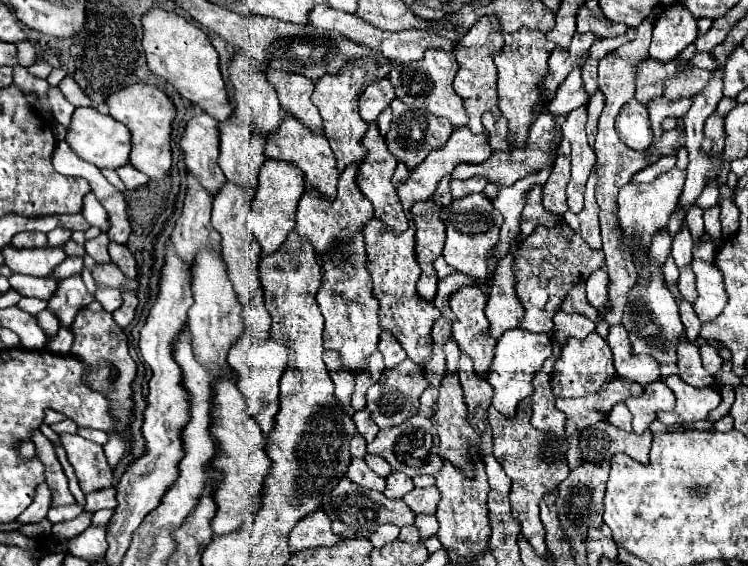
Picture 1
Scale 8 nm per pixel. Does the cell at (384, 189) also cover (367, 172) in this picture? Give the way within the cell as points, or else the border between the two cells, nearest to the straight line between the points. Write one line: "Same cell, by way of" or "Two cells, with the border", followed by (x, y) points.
Same cell, by way of (376, 178)

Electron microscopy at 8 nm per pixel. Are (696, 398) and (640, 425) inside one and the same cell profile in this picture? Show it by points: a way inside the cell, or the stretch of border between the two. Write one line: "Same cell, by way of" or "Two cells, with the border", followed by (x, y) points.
Two cells, with the border (657, 419), (657, 414), (659, 412), (670, 412), (675, 407), (676, 398), (674, 392), (668, 387), (668, 385), (666, 385), (665, 381)

